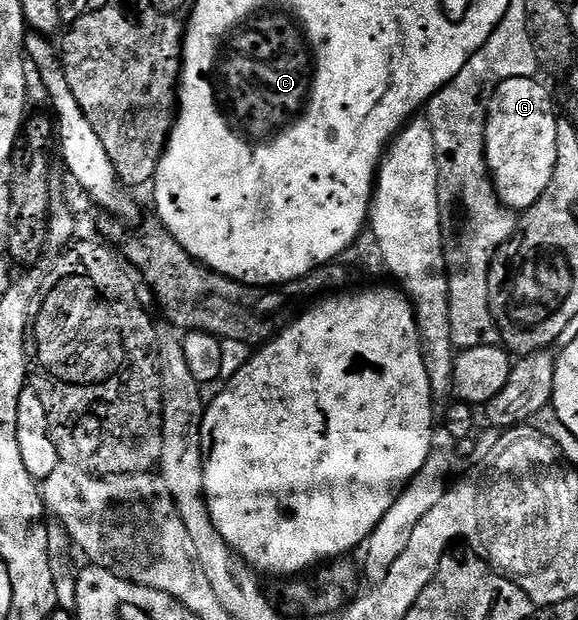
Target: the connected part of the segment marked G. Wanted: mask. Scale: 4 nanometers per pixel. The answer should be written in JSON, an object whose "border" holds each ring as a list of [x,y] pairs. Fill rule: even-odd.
{"border":[[[514,78],[505,80],[495,89],[495,97],[487,111],[487,166],[491,170],[491,180],[499,194],[499,201],[510,210],[522,212],[528,210],[545,188],[553,180],[553,168],[557,164],[557,124],[555,106],[551,103],[551,94],[535,78]]]}

